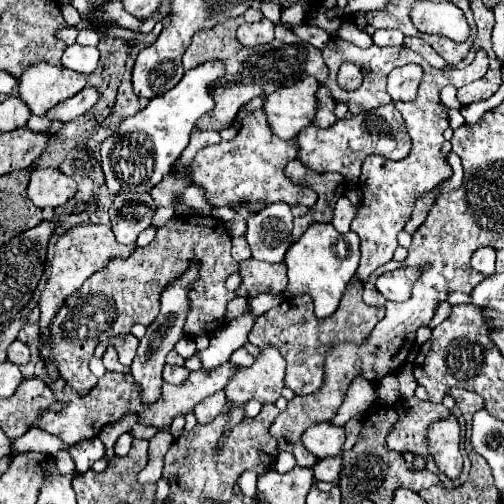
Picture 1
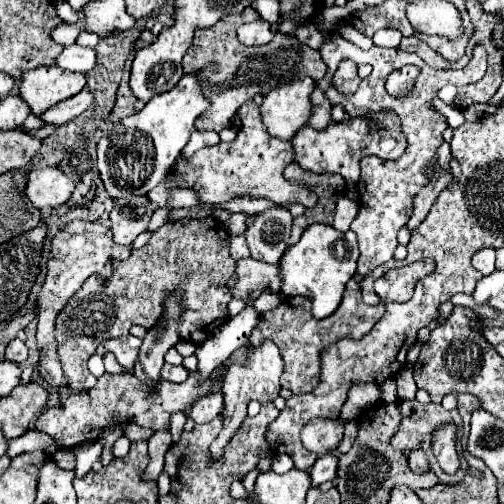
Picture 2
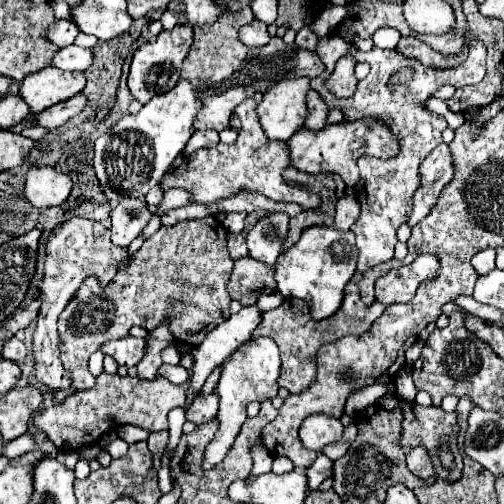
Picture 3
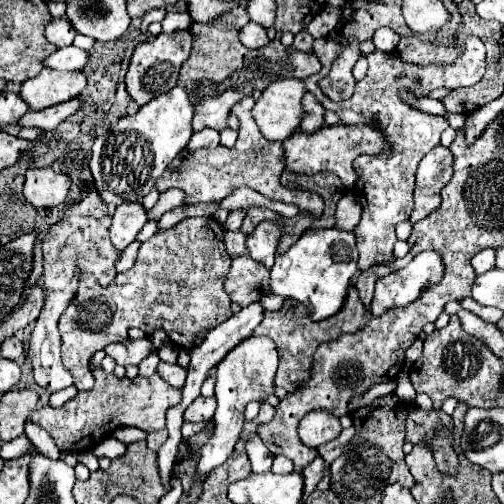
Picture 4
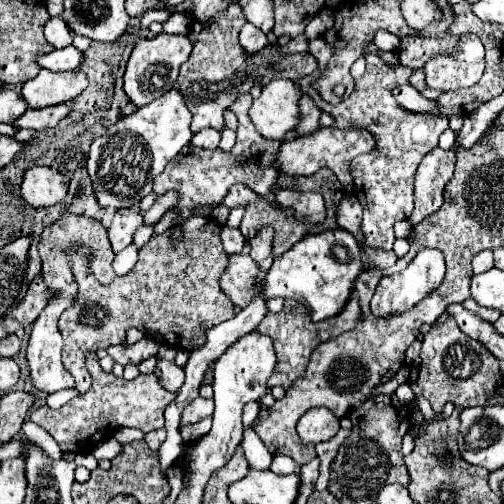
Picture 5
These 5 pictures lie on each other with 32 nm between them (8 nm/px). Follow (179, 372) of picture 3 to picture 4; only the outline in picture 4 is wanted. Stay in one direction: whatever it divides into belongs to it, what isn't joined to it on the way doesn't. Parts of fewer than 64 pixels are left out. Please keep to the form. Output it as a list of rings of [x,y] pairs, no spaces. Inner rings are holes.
[[[162,362],[162,364],[158,366],[158,374],[160,374],[164,380],[168,380],[168,384],[178,386],[178,388],[182,388],[184,382],[186,382],[186,368],[182,368],[182,366],[178,366],[178,364],[166,364],[166,362]]]

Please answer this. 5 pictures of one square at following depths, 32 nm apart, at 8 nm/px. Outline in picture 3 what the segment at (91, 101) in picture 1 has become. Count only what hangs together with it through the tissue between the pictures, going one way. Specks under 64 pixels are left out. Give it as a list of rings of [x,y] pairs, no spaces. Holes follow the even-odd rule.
[[[80,92],[80,94],[76,94],[76,96],[72,96],[72,98],[64,100],[64,102],[60,102],[56,106],[40,112],[38,116],[30,114],[28,118],[36,118],[38,124],[44,126],[44,128],[58,128],[64,122],[68,122],[72,116],[80,114],[86,108],[86,104],[88,104],[88,96],[84,92]]]

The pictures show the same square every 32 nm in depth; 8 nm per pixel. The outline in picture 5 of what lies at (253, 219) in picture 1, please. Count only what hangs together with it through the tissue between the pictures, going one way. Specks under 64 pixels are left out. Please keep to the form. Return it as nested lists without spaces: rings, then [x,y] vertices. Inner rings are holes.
[[[272,226],[260,228],[260,232],[256,232],[256,236],[248,240],[248,250],[250,250],[252,260],[258,262],[260,268],[264,268],[264,270],[268,270],[274,262],[272,244],[274,244],[274,228]]]

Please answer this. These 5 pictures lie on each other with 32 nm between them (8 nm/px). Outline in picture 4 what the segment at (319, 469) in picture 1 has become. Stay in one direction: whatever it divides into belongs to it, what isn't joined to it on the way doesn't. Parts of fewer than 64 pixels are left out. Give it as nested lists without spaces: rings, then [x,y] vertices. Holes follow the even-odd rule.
[[[316,456],[316,460],[304,468],[304,484],[306,484],[304,486],[304,498],[312,490],[316,490],[318,482],[324,478],[324,468],[326,468],[326,464],[324,464],[324,458],[322,456]]]

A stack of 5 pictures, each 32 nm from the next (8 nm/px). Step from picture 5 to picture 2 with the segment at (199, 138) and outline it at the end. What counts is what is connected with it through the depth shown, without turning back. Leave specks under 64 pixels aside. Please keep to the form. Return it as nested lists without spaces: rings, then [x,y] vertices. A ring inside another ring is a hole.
[[[194,130],[192,132],[192,142],[186,144],[184,152],[182,152],[182,158],[192,158],[194,152],[198,152],[200,148],[204,146],[212,146],[212,144],[218,144],[220,138],[218,138],[218,132],[200,132],[200,130]]]

